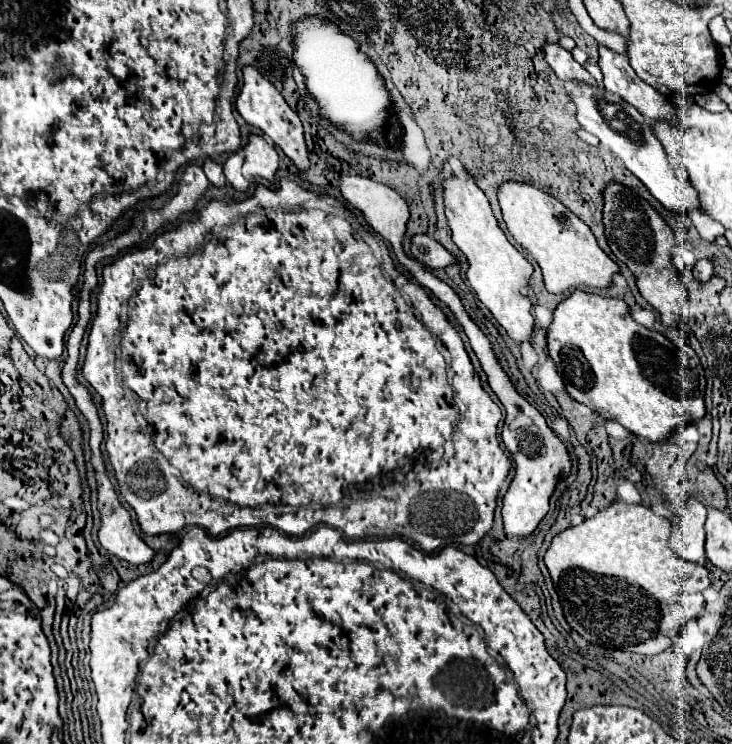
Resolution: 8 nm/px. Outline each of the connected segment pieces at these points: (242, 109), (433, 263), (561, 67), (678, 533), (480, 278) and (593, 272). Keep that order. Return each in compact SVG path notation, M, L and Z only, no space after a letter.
M252 66L244 68L244 86L240 90L240 96L236 98L236 108L240 116L260 128L268 140L272 140L294 164L300 172L306 172L310 168L310 158L308 158L308 148L304 142L304 132L302 132L302 122L296 116L296 112L286 104L282 94Z
M414 234L410 244L410 254L414 260L428 268L446 268L456 262L456 258L432 236L428 234Z
M546 44L544 52L546 52L546 62L552 66L552 70L560 80L576 80L576 82L586 82L596 86L596 80L562 46Z
M690 498L686 504L674 504L674 510L680 516L680 526L674 526L670 538L674 554L688 562L702 560L706 542L704 522L708 508L696 498Z
M452 176L444 180L444 204L446 218L452 228L452 240L468 260L468 286L518 346L522 342L530 342L534 330L534 316L532 302L526 296L526 290L528 278L532 276L532 264L508 242L506 234L500 230L498 220L490 210L486 194L476 186L472 178L458 180L456 176Z
M506 182L500 186L498 200L508 232L538 262L548 292L562 294L580 286L608 288L612 276L620 272L618 264L598 246L590 228L554 196L546 196L530 184Z

